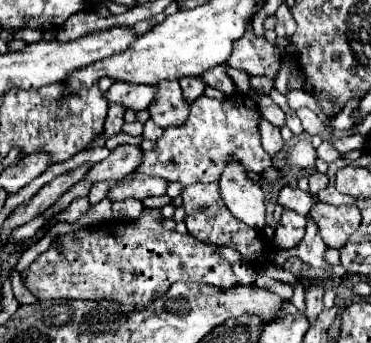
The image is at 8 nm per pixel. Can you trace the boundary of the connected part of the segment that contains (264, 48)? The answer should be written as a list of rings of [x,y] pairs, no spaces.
[[[252,21],[246,27],[246,33],[234,41],[232,55],[226,61],[234,69],[246,71],[250,77],[264,75],[270,79],[276,79],[276,73],[280,71],[282,59],[276,51],[276,45],[266,41],[266,37],[254,35]]]

